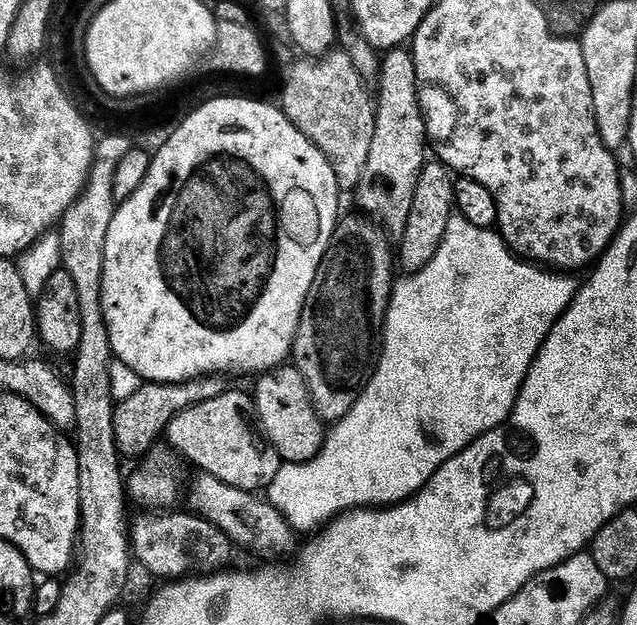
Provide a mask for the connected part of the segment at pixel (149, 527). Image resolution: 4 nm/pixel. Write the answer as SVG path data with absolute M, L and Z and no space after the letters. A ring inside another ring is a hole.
M194 512L187 514L163 514L160 518L139 518L133 522L133 554L151 574L163 578L159 580L182 580L188 576L199 576L210 571L212 567L219 568L223 561L233 551L231 539L226 538L208 518L201 518Z

